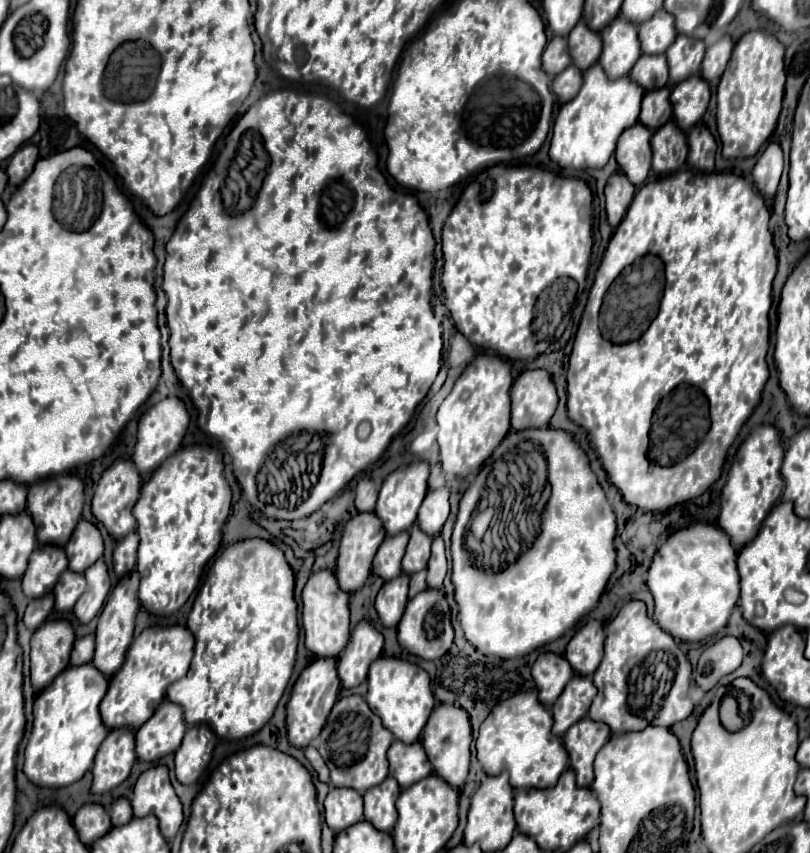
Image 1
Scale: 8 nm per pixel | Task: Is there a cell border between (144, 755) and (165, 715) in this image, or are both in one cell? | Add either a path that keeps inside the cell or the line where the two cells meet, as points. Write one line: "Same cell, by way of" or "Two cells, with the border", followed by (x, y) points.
Same cell, by way of (144, 733)

